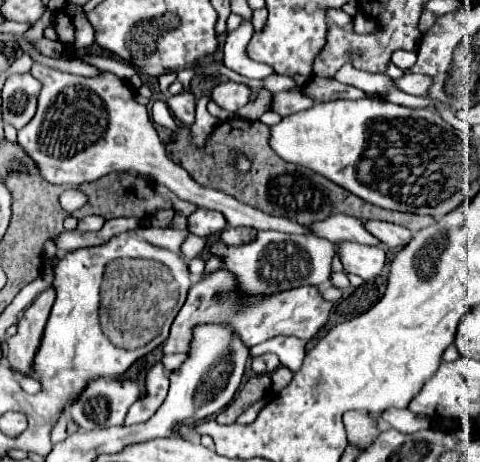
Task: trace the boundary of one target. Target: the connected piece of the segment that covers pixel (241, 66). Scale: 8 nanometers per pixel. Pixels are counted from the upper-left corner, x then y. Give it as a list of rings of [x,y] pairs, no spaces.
[[[242,22],[242,26],[234,32],[230,32],[226,36],[226,44],[224,44],[224,66],[246,76],[246,78],[254,78],[254,80],[262,80],[274,74],[274,70],[270,66],[258,64],[254,60],[248,58],[246,46],[250,42],[254,34],[254,28],[250,22]]]

